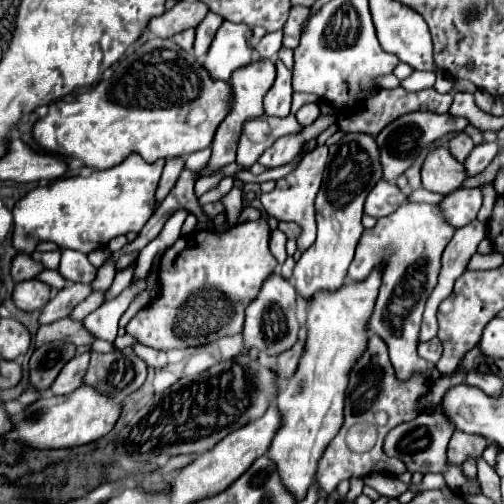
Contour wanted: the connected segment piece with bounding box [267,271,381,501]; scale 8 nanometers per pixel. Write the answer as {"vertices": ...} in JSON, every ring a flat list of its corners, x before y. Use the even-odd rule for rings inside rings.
{"vertices":[[375,271,371,273,363,283,349,283,341,287,339,291,319,291,313,295,307,307,307,345,305,353,299,361,299,371,289,379,287,387,279,391,277,407,281,413,281,425,271,441,271,447,267,455,277,463,279,475,283,485,295,495,297,501,301,501,309,489,309,485,315,479,317,463,321,459,323,449,327,443,335,437,343,423,343,401,345,401,345,389,349,379,349,369,355,363,355,359,365,351,367,345,367,319,373,313,373,305,377,299,377,291,381,285,381,275]]}

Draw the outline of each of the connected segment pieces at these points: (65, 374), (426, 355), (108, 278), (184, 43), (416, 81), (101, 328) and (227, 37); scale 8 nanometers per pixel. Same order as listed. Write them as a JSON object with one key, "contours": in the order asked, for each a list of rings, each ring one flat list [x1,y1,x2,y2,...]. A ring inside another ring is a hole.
{"contours":[[[83,353,83,355,73,357,73,359,61,369,61,373,57,375,57,379,53,381,51,393,53,393,53,395,69,395,71,391,79,389,81,383,83,383,83,373,85,373,85,369,87,369,87,363,89,363,89,353]],[[433,337,433,339,427,341,427,343,419,343,419,355,421,355,423,359,431,361,431,363,437,363,437,361,439,361,441,351,443,351,443,349,441,349,441,343,439,343,437,337]],[[107,263,107,265,99,267,95,281,91,281,91,289,93,291,105,291,105,289,109,289,109,285,113,283,113,277,115,277,115,265,113,263]],[[187,29,187,31,175,33,173,41,179,43,179,47,183,47,183,51,191,51,193,49,193,37,195,37,195,29]],[[415,71,411,77,401,81,401,85,407,91,419,91,419,89,429,89,435,83,435,73,433,71]],[[137,281,135,285,127,287,119,297,115,297,113,301,101,305,99,309,95,309,91,315,87,315,87,319,83,319,85,329,95,337,95,339,103,339,103,341,115,341,117,337,117,323,119,317,125,313,125,309,129,307,131,299,145,289,145,281]],[[227,21,221,23,221,27,217,29,217,33,213,37,213,43,211,43,209,51,207,51,207,57,203,61,203,67,211,75,211,79,229,81,233,71,237,71,243,65,249,65,253,61,253,49,251,49,249,39,251,39,251,27,237,25,237,23,227,23]]]}

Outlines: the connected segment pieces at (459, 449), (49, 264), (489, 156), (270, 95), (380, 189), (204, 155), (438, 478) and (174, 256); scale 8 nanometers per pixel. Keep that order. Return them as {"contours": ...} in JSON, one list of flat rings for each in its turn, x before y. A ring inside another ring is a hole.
{"contours":[[[454,431,447,449,447,461,451,465,459,465,459,461,465,461,467,457,479,457,487,447,487,443,489,443,487,439,477,434]],[[59,249,53,251,53,253,39,253,39,251,35,251,31,257,33,257,35,261,39,261,39,263,43,263,45,269,57,269,57,265,59,265,59,257,61,257,61,251,59,251]],[[481,143,481,145,475,145,475,149,471,151,471,155,465,161,467,173,469,175,481,173,493,161,495,155,497,155,497,143]],[[277,59,275,67,277,67,277,77,275,77,273,87,265,95,265,113,285,117,285,115,289,115,289,109,291,109,291,93,293,93,291,73,281,63,281,59]],[[381,179,373,189,371,193,367,195,367,201,365,201,365,213,371,215,371,217,385,217,385,215,391,215,399,205,405,203,405,195,401,193,401,189,395,185,395,183,389,183,385,179]],[[209,147,203,149,203,151,195,151,195,153,191,153,191,155,187,157,187,161,185,161,185,167,191,169,195,175,199,175,199,171,207,165,209,155,211,155,211,149,209,149]],[[426,473,423,477,423,483,421,485,413,485,411,489,413,491,425,491,425,489,447,489,449,485,445,483,445,479,443,479,443,475,439,475,439,473]],[[267,221,237,223,235,227,221,233,213,229,197,229,187,237,183,235,161,257,159,295,127,323,127,333,153,349,185,349,193,345,207,345,223,335,241,333,245,309,257,297,263,281,275,271,275,267,277,261,269,251]]]}

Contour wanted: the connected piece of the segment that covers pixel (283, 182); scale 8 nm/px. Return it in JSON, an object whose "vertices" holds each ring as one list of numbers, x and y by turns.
{"vertices":[[327,145,323,147,315,147,313,151,309,151,303,161,299,163,299,167,295,171,291,171,287,177,277,181,277,187,271,193,261,193,259,201,263,205,263,209,273,215,277,221,293,221,299,223,303,233,297,239,297,247,301,251,309,249,315,241,315,233,317,233,317,223,315,223,315,197,319,193,321,187,321,179,323,179,323,171,327,165]]}

